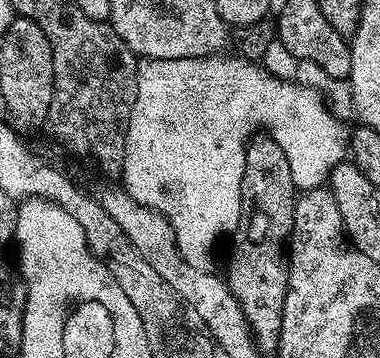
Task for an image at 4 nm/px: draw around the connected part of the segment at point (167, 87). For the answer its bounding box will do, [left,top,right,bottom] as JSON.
[121,54,349,271]

